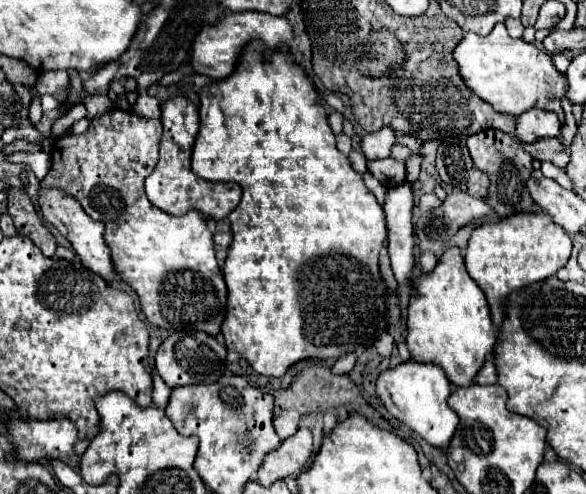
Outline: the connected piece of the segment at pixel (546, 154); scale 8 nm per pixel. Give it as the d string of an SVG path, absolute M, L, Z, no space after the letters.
M539 139L539 141L523 145L523 147L525 147L527 153L531 153L533 159L551 161L553 165L557 165L561 169L569 163L569 155L567 155L561 139Z

